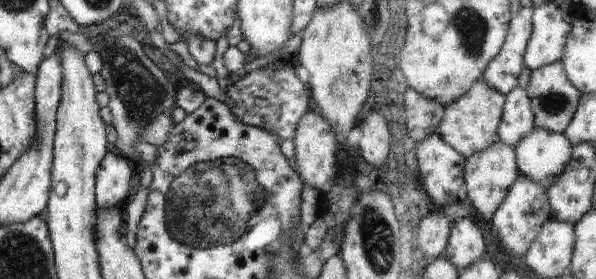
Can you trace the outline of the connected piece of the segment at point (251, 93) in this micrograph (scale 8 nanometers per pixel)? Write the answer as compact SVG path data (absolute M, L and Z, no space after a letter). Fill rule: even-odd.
M284 59L256 69L228 85L225 90L227 107L244 124L264 129L267 133L286 140L295 135L299 118L308 110L309 90L295 70Z

